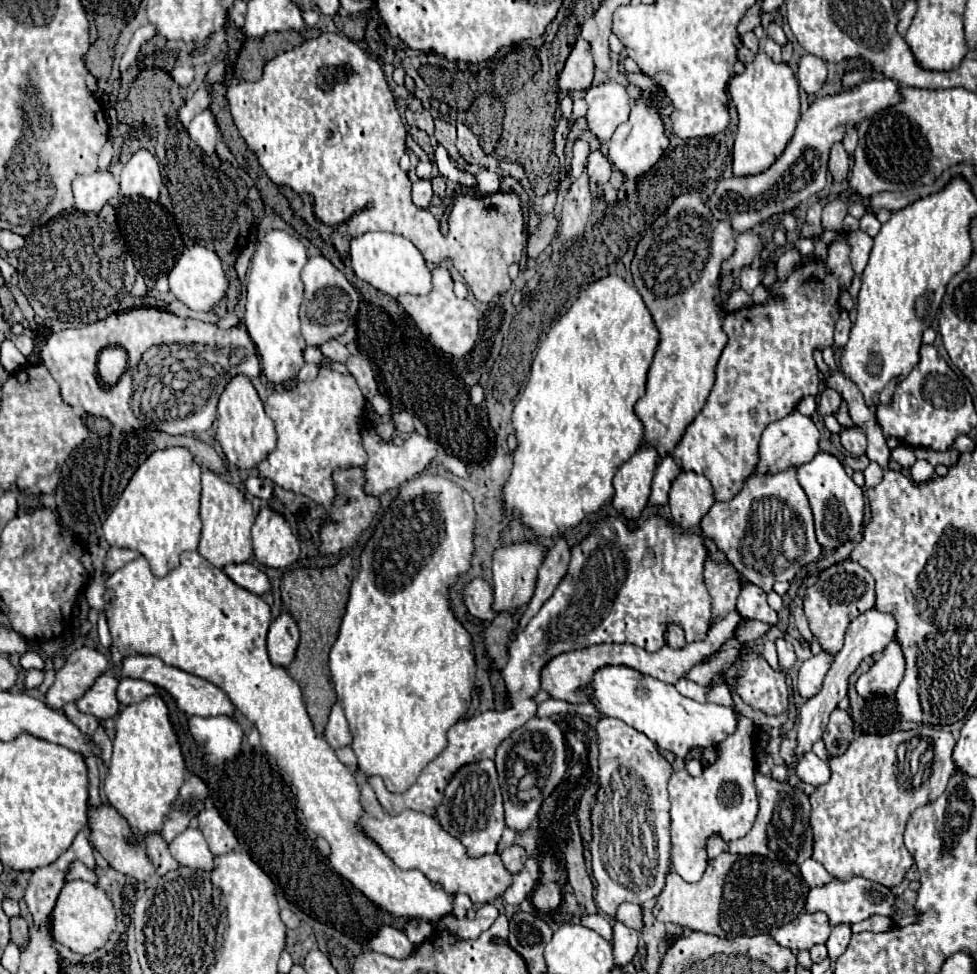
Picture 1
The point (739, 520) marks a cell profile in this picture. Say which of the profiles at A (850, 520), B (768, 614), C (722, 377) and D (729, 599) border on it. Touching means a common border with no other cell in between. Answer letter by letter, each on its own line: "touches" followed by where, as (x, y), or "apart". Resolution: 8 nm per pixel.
A: touches (810, 507)
B: touches (757, 586)
C: touches (738, 491)
D: touches (735, 569)

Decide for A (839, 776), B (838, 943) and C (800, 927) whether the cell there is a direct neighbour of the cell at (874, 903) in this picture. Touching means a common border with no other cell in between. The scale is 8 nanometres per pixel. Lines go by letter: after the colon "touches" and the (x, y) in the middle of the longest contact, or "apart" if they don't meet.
A: touches (864, 878)
B: touches (842, 923)
C: touches (822, 912)

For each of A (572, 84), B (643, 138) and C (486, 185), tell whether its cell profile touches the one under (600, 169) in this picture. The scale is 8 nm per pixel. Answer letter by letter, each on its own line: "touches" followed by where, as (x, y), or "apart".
A: apart
B: touches (611, 161)
C: apart

